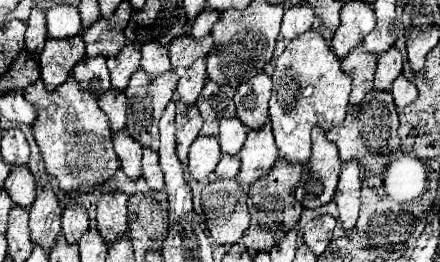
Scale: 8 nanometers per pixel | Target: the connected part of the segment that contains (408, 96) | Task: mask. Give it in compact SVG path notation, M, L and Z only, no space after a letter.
M402 75L392 83L390 93L394 95L394 101L396 101L398 111L402 111L402 109L404 109L404 107L408 107L410 103L414 103L414 101L416 101L416 97L418 97L416 87L414 87L406 77L402 77Z

